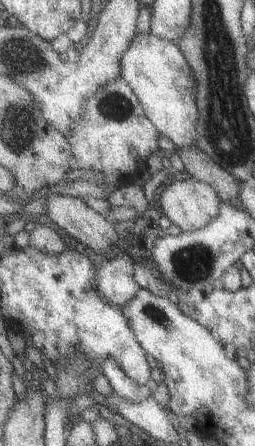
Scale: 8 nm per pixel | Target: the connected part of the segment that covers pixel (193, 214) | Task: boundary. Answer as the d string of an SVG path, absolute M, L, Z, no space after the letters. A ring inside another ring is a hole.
M195 177L184 181L168 181L163 185L160 200L163 212L182 231L205 228L220 214L222 198L216 188Z

